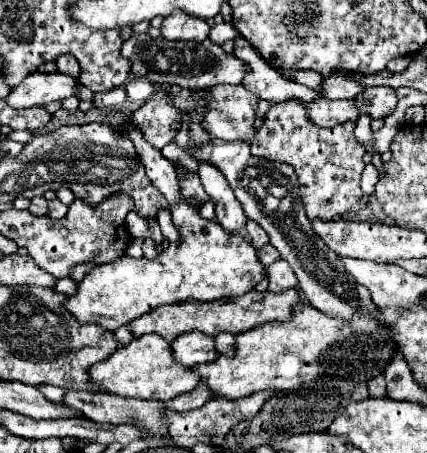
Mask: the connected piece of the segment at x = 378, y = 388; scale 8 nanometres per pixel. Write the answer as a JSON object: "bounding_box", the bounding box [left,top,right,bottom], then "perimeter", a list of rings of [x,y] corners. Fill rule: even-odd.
{"bounding_box":[367,376,385,396],"perimeter":[[[377,376],[377,378],[369,380],[367,388],[369,388],[369,396],[385,396],[385,380],[383,380],[383,376]]]}

